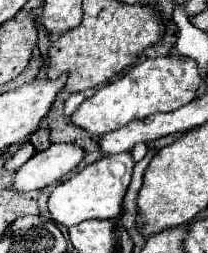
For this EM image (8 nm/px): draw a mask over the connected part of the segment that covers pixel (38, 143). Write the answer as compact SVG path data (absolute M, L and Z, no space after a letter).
M39 127L39 129L31 135L31 143L35 145L35 149L37 149L37 151L41 151L41 149L47 149L47 147L51 145L49 137L51 137L51 131L49 131L49 129L45 129L45 127Z

